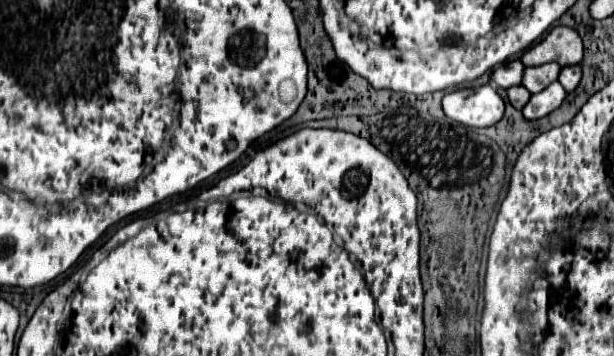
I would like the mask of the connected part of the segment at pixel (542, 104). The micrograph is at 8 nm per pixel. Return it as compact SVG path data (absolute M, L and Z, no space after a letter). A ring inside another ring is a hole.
M554 81L546 91L532 95L528 105L522 109L522 113L526 119L542 119L542 117L550 115L554 109L558 109L562 105L564 97L566 97L564 87L558 81Z

